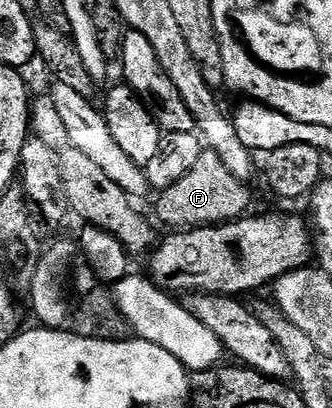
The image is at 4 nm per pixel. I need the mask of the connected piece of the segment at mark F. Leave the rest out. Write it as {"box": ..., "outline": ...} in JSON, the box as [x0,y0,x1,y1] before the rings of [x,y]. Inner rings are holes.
{"box":[154,149,251,229],"outline":[[[205,149],[193,169],[189,169],[177,185],[169,185],[169,189],[158,192],[154,218],[168,223],[171,229],[206,227],[244,218],[249,211],[247,206],[251,203],[251,195],[243,187],[246,187],[244,180],[233,177],[229,169],[225,169],[221,157]]]}

